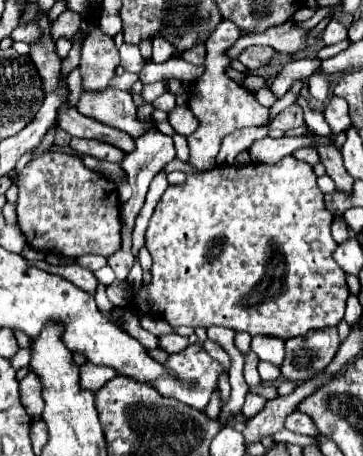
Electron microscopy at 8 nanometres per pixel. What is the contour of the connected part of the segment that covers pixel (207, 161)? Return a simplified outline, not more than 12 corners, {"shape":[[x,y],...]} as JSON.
{"shape":[[224,19],[188,87],[198,129],[189,164],[216,166],[226,135],[264,125],[268,111],[226,75],[242,31]]}

